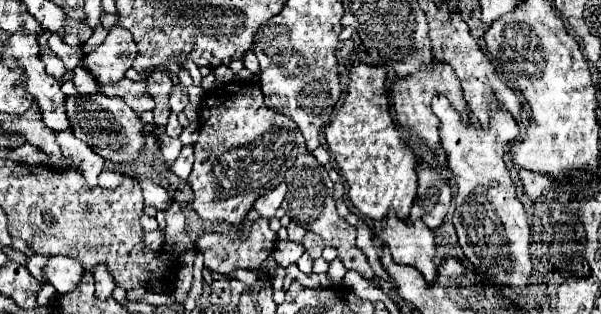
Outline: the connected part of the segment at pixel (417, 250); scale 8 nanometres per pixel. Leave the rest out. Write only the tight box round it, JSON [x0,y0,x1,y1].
[382,216,438,284]

